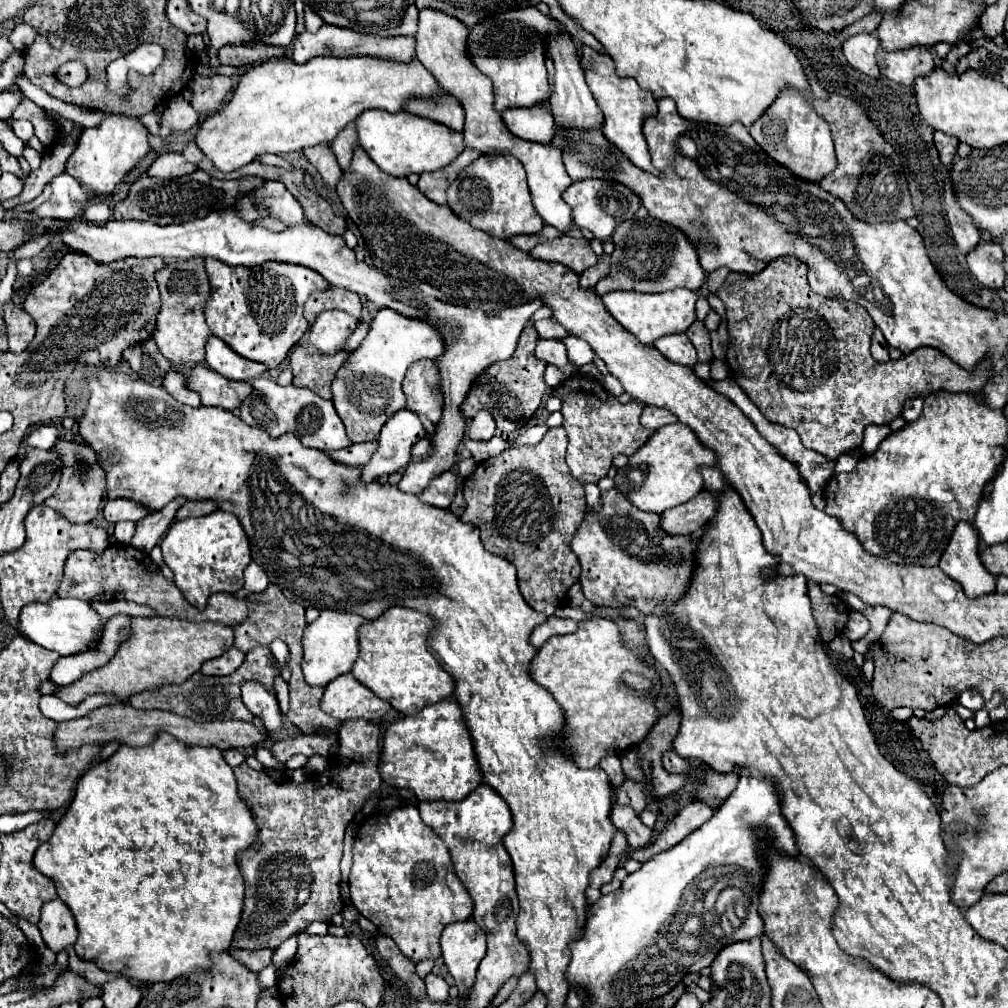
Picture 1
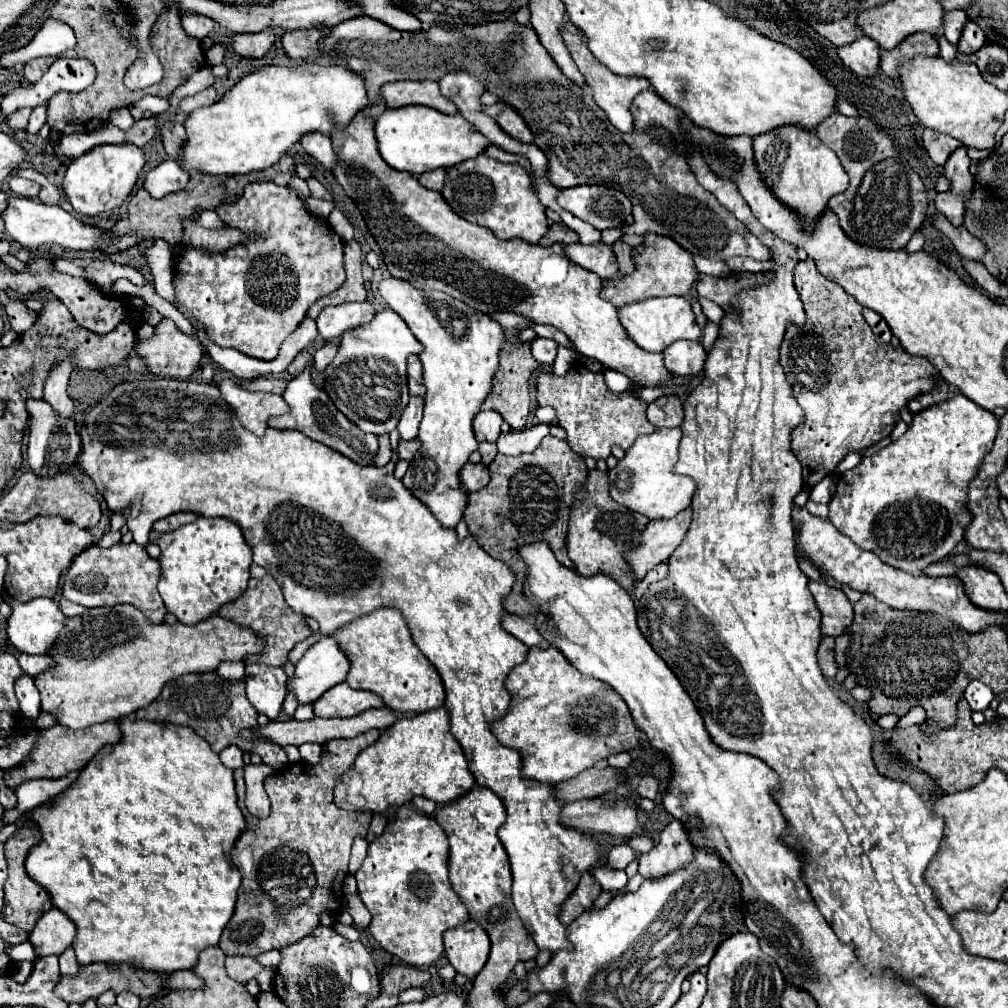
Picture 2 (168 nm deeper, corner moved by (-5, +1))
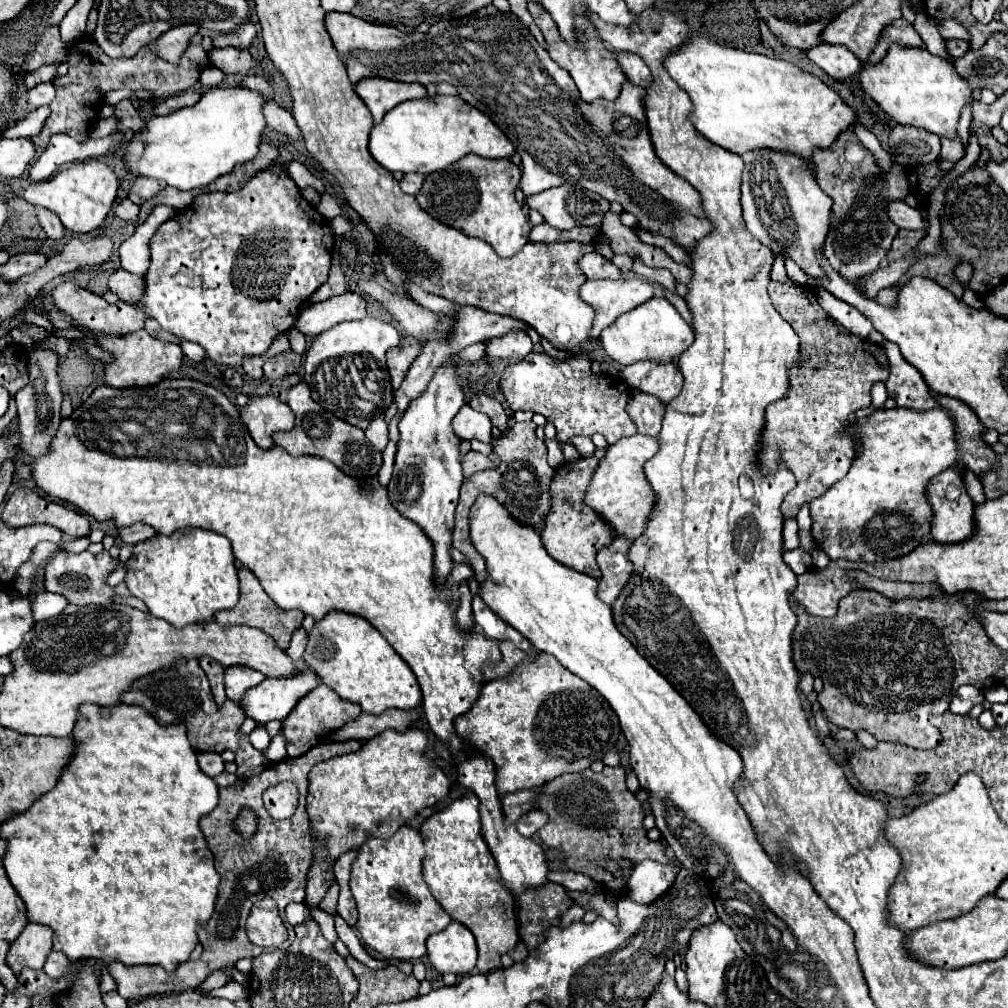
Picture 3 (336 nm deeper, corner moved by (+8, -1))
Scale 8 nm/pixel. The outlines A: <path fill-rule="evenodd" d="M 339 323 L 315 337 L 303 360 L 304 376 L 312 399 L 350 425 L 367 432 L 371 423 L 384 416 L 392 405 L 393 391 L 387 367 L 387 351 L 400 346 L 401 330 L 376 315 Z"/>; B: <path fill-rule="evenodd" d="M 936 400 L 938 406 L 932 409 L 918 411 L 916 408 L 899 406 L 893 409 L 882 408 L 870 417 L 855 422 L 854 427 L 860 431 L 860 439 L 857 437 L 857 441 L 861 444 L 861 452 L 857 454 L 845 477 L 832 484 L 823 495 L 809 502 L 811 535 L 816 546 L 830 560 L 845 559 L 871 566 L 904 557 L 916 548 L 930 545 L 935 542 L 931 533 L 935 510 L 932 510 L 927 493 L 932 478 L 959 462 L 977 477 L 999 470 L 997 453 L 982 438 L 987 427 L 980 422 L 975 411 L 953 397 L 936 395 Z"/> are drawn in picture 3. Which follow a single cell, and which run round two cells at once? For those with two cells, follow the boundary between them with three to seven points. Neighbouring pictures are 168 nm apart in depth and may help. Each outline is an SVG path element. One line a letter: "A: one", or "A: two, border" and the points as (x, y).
A: one
B: two, border (938, 406), (946, 407), (956, 422), (959, 461)

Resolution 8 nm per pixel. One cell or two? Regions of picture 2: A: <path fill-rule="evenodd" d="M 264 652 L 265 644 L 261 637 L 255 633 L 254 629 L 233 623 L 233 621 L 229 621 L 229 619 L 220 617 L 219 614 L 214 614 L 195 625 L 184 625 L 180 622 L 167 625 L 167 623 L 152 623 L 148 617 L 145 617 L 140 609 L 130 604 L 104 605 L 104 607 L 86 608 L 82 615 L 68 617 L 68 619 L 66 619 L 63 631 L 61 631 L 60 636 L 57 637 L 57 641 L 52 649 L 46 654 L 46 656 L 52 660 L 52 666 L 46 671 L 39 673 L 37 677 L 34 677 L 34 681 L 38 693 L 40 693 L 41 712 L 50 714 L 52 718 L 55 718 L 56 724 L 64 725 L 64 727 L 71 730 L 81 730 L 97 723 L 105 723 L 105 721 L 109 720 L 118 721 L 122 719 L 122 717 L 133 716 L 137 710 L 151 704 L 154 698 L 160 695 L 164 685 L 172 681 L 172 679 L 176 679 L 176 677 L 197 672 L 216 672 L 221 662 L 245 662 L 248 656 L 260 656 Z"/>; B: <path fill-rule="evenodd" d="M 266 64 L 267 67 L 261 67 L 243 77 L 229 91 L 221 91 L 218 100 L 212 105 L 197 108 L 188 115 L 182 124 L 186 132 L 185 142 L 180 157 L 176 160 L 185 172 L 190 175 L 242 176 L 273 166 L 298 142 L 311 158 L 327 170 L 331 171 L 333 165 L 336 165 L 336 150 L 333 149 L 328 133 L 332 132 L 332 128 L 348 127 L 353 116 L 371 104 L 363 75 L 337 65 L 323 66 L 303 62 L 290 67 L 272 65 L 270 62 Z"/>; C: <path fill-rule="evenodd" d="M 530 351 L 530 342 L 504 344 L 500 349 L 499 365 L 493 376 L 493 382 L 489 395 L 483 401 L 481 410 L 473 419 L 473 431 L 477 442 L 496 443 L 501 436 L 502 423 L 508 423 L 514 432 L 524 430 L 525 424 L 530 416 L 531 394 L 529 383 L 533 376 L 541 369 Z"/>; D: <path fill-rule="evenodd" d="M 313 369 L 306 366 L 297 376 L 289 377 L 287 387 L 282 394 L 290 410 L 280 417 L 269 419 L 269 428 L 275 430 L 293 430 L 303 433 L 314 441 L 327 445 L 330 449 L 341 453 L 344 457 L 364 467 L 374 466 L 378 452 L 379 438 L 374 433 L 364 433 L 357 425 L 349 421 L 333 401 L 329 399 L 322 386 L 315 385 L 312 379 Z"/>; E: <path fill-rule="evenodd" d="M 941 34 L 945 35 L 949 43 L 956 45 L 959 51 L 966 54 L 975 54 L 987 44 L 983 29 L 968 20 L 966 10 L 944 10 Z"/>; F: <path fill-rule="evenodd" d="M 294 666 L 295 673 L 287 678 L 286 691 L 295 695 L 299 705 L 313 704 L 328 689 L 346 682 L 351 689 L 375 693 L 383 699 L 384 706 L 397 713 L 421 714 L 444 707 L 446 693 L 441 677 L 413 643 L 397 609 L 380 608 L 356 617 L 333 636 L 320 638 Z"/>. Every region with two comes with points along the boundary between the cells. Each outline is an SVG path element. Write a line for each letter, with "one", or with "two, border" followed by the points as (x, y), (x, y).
A: one
B: two, border (327, 134), (320, 131), (309, 131), (299, 139), (299, 142)
C: two, border (481, 410), (496, 410), (503, 422)
D: one
E: two, border (968, 20), (962, 28), (957, 45)
F: two, border (332, 636), (341, 652), (348, 659), (349, 668), (344, 679), (345, 681)

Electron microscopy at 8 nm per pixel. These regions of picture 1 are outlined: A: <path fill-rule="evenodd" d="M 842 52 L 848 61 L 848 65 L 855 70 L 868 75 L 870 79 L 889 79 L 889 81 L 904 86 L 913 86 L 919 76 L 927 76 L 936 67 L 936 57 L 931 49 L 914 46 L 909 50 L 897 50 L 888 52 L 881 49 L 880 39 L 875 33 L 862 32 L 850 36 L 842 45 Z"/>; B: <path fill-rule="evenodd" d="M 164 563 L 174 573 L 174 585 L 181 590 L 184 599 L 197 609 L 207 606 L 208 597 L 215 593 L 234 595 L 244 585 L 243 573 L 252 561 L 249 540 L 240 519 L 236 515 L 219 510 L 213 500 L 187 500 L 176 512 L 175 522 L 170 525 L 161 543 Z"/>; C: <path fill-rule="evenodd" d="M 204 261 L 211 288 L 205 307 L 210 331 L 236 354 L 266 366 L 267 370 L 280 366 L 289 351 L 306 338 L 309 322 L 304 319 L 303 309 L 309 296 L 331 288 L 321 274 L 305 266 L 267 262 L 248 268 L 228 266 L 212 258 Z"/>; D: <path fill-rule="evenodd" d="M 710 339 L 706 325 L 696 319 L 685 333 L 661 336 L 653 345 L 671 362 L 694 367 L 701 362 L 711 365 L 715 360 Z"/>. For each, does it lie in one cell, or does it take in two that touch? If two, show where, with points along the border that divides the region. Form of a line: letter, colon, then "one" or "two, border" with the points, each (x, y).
A: two, border (880, 49), (875, 53), (875, 60), (881, 77)
B: two, border (218, 509), (205, 515), (184, 517), (175, 521)
C: one
D: two, border (685, 333), (695, 350), (697, 363)

